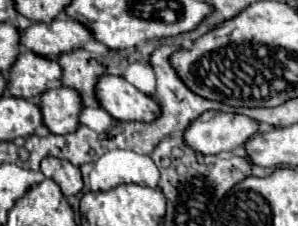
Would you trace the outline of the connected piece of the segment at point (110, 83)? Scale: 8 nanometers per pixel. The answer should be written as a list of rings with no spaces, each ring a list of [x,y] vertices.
[[[104,76],[96,84],[96,96],[100,104],[116,120],[152,122],[160,116],[160,104],[126,82],[122,76]]]

